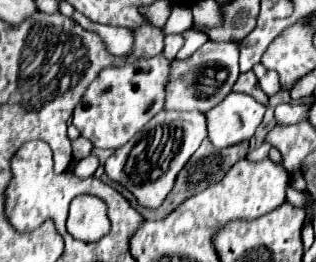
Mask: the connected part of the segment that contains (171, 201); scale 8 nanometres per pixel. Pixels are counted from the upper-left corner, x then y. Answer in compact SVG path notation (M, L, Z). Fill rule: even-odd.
M205 139L205 141L201 143L201 147L193 153L193 157L189 159L189 163L185 165L185 169L177 175L177 181L175 181L175 189L173 189L173 193L169 193L169 197L165 199L165 203L163 203L159 209L155 209L155 211L137 205L137 199L135 199L125 187L121 187L121 185L117 185L117 183L111 183L111 187L117 189L117 191L121 191L121 195L127 197L127 201L131 203L131 207L137 209L137 211L143 215L143 219L163 219L163 217L167 217L175 207L179 207L185 199L193 197L195 193L207 189L207 187L213 185L213 183L219 183L219 181L227 175L227 171L229 171L237 161L245 159L245 155L247 155L247 147L249 147L249 141L243 141L241 145L231 145L229 149L213 149L213 145L209 145L209 139Z

